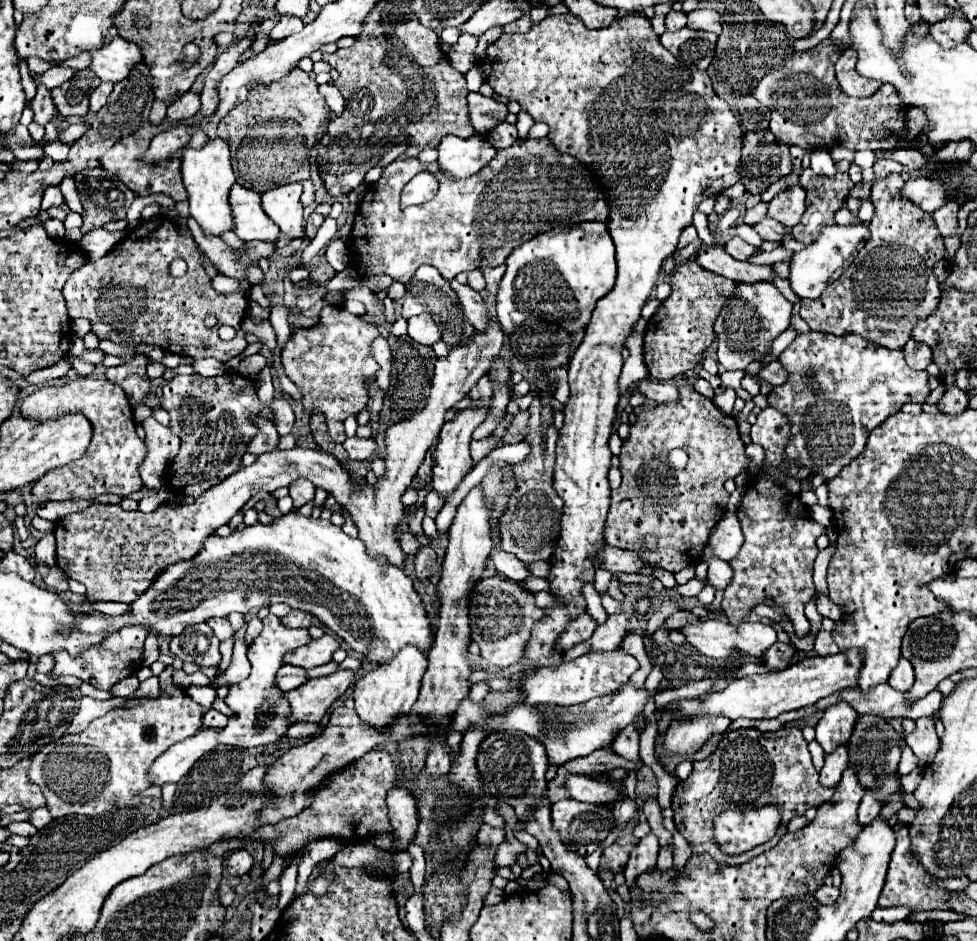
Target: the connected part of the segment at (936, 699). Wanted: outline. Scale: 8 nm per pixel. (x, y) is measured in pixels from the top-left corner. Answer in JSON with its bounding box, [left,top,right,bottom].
[841,684,943,718]

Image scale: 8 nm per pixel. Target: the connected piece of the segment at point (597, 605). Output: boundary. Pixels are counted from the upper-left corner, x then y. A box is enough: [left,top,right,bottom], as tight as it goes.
[583,582,607,624]

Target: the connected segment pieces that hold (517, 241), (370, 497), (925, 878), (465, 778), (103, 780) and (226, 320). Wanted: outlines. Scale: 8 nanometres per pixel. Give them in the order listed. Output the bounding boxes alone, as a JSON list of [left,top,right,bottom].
[[351,138,609,284],[55,318,503,604],[879,822,949,912],[449,730,489,796],[29,666,205,818],[63,216,251,362]]

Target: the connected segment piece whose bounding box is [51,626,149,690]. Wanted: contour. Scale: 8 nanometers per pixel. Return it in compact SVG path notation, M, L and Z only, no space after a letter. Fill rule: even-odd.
M125 626L117 630L117 634L109 634L109 638L101 642L101 646L93 646L93 650L85 650L81 658L71 658L69 654L65 654L65 650L59 650L57 654L53 654L55 666L51 672L55 676L71 674L81 678L83 682L93 684L99 690L111 690L119 680L137 674L137 670L143 666L143 644L147 634L149 630L145 630L145 626Z

